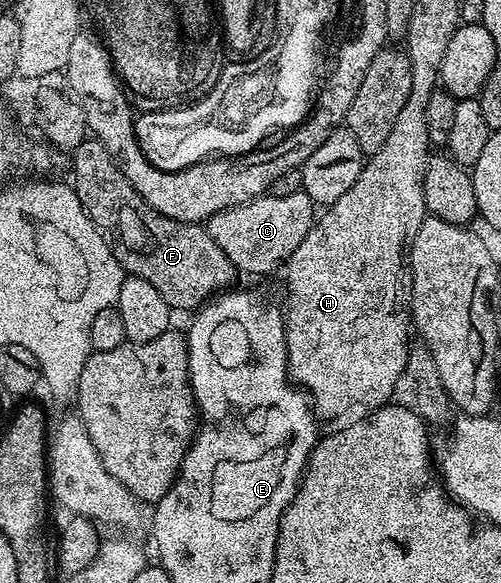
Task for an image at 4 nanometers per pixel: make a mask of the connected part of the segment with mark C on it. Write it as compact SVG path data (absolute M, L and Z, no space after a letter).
M298 192L294 195L265 195L252 201L224 209L206 221L208 234L226 251L230 263L241 274L272 273L283 266L288 256L306 239L314 224L314 206L310 195Z

